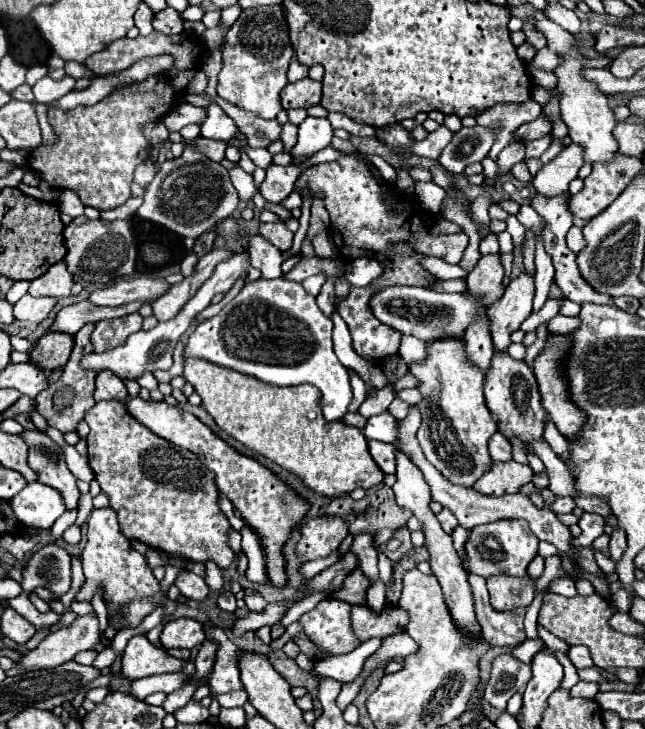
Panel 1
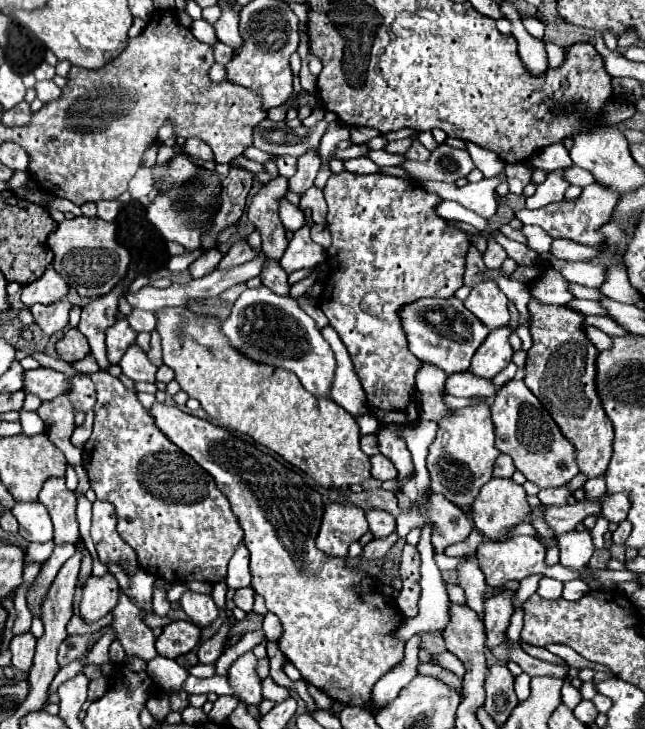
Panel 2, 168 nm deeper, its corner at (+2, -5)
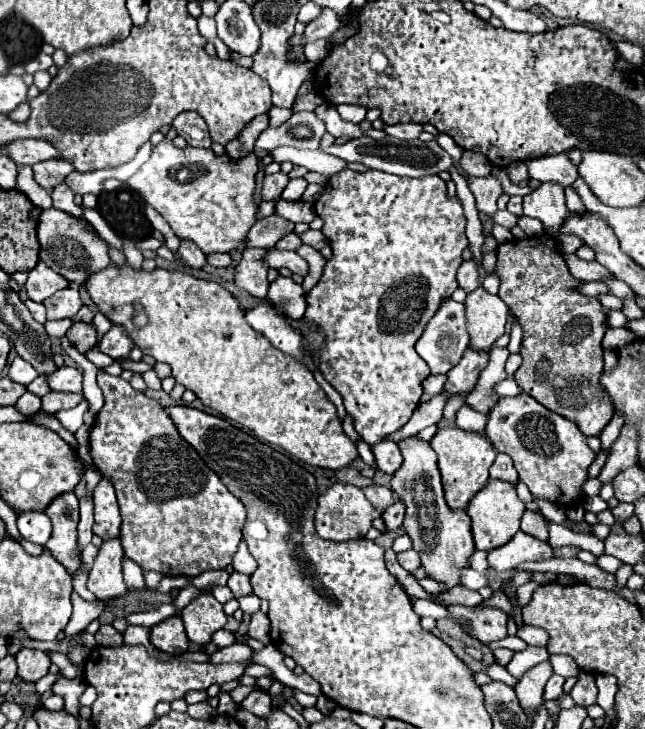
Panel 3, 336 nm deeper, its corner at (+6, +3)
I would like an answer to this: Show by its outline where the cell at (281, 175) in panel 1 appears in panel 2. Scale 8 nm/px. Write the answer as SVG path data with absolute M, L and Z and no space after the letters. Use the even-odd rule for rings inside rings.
M285 198L279 200L279 216L281 216L281 222L283 222L285 230L297 232L305 224L303 212L297 206L293 206L289 200L285 200Z

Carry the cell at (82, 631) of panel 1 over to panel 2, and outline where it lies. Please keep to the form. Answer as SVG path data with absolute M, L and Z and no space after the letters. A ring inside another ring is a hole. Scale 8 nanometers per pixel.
M105 574L103 578L91 576L87 586L83 588L83 598L79 606L83 622L93 624L107 616L117 604L117 590L119 584L111 574Z

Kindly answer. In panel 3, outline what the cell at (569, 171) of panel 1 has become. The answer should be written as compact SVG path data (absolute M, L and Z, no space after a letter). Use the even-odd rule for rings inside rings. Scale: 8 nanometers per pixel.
M541 184L533 194L523 198L523 216L541 220L545 232L553 236L559 236L559 230L567 220L567 214L569 210L565 206L565 194L559 184Z

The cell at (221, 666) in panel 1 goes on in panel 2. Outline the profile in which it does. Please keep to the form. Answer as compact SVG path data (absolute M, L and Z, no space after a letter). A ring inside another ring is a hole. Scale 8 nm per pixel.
M247 652L235 660L227 672L227 680L235 696L247 704L259 704L261 696L261 678L257 674L257 658L253 652Z

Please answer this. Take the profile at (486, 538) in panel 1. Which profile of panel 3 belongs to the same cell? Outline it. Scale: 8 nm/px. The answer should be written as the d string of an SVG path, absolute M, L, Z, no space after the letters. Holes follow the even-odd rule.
M517 532L505 546L491 550L487 560L491 568L505 572L505 570L515 570L517 564L521 562L549 560L551 556L553 556L553 550L547 542L541 542L525 532Z

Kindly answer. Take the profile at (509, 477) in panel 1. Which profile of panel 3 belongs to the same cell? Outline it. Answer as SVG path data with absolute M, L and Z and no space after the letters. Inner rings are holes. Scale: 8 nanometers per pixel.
M489 480L489 484L483 490L479 490L479 494L475 494L475 498L469 502L469 508L467 508L467 514L471 518L471 532L473 532L475 548L489 552L507 544L517 534L523 512L525 512L525 504L519 500L511 484Z

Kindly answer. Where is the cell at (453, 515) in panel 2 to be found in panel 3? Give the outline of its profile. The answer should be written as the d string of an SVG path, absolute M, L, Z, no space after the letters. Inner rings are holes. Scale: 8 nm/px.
M417 436L403 438L399 450L405 458L401 468L393 474L393 490L405 502L405 532L413 540L413 550L419 552L421 568L429 578L445 586L443 592L449 592L455 586L461 586L461 570L469 568L469 558L475 552L471 538L471 520L463 510L449 510L443 500L441 474L437 468L437 454L429 442L423 442Z

